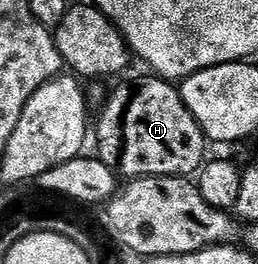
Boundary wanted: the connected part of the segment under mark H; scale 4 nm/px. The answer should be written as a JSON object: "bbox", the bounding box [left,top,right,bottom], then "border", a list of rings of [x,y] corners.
{"bbox":[94,76,206,180],"border":[[[159,76],[147,77],[124,82],[109,96],[100,119],[94,122],[95,153],[124,180],[195,175],[206,161],[202,128],[173,83]]]}

